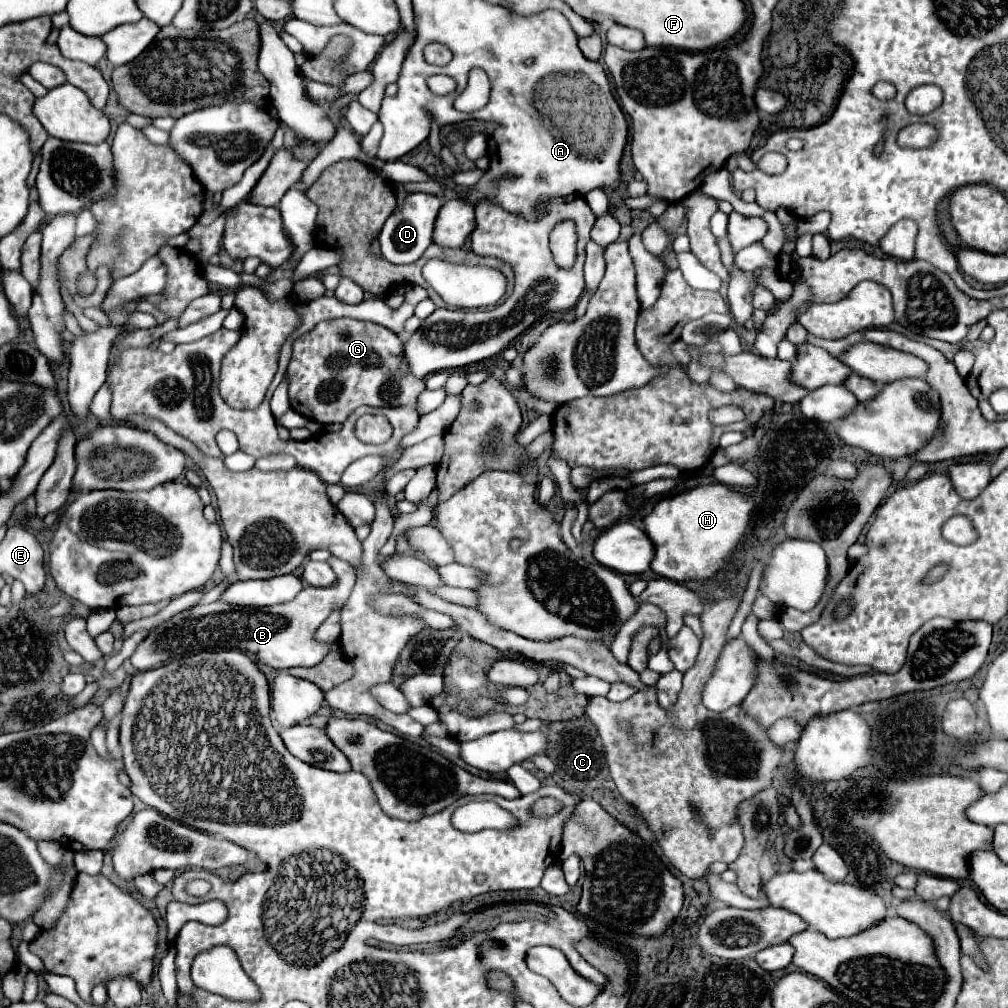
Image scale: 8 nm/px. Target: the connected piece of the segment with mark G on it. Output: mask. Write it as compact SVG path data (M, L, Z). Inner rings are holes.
M355 318L323 320L313 332L295 340L295 354L287 368L291 406L321 424L345 422L361 404L375 408L411 406L417 410L417 396L425 390L425 384L413 378L407 366L401 372L401 354L403 342L381 324Z

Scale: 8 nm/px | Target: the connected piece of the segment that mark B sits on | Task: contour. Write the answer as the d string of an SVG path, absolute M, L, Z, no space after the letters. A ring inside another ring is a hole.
M331 556L328 560L337 574L337 584L329 588L305 588L299 596L287 604L267 606L267 608L235 608L217 600L213 604L203 604L175 614L161 626L149 630L149 636L137 646L131 656L131 664L145 672L163 666L169 658L181 660L197 652L215 652L215 650L241 650L255 656L257 662L287 670L293 666L315 666L327 652L339 650L335 644L319 644L313 640L315 630L331 614L331 608L341 608L355 586L355 570L351 564Z

